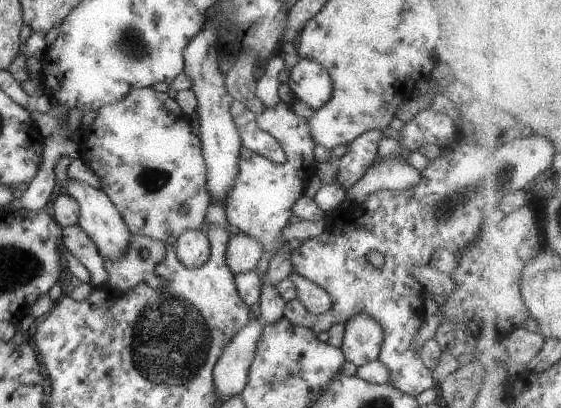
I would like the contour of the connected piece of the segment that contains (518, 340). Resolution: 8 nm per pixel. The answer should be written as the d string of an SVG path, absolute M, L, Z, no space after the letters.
M517 328L508 338L504 338L497 344L504 346L510 354L510 371L517 375L527 369L527 366L543 350L545 338L538 331L529 332L523 328Z

